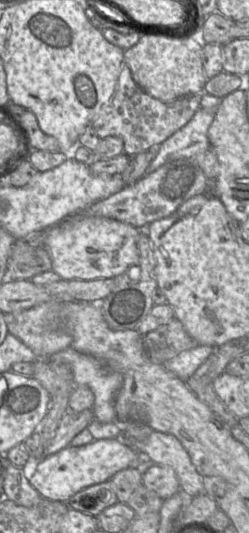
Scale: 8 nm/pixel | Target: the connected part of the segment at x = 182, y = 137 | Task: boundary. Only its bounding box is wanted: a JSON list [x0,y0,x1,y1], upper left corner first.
[146,93,221,173]

